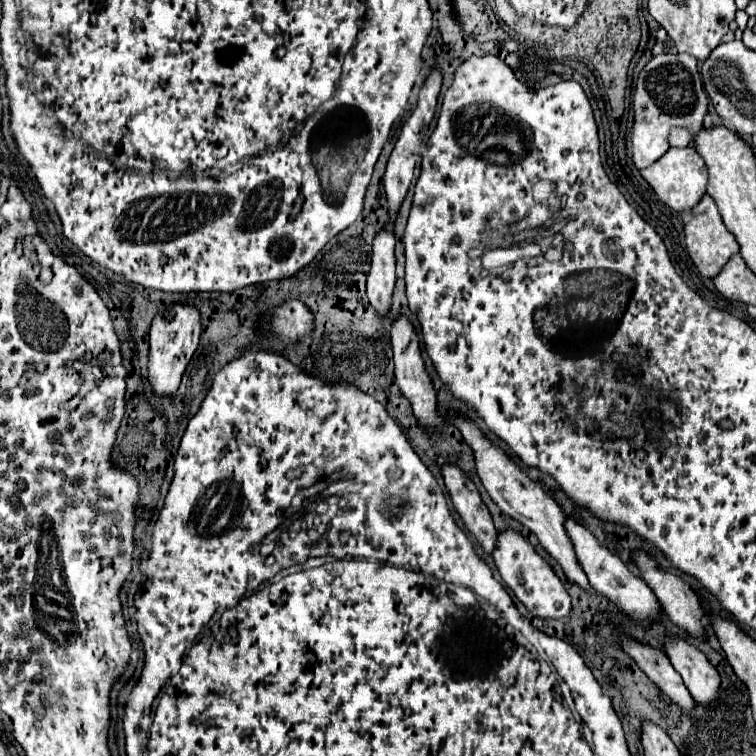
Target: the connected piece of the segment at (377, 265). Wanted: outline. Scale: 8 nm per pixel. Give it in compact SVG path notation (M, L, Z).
M382 227L372 241L372 269L368 273L368 299L370 305L386 315L394 289L394 233Z

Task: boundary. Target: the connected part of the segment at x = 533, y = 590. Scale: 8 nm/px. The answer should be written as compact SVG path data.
M504 529L498 531L496 537L496 549L492 553L494 563L500 571L502 581L514 591L514 595L526 605L526 609L532 615L538 617L564 617L570 613L570 595L564 589L562 581L556 577L552 567L544 561L544 557L538 555L538 551L532 547L532 543L518 531L514 529Z

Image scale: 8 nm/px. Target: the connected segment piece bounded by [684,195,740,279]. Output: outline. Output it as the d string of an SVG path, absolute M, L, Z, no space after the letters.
M704 195L700 199L700 203L692 207L692 217L690 217L690 221L684 223L684 241L686 241L688 255L694 261L700 275L710 277L710 279L716 277L720 273L720 269L726 265L726 261L732 255L736 255L738 249L740 249L736 239L732 237L732 233L724 227L720 213L718 213L718 207L716 207L716 203L710 195Z

